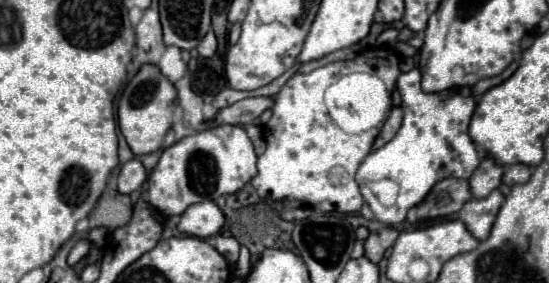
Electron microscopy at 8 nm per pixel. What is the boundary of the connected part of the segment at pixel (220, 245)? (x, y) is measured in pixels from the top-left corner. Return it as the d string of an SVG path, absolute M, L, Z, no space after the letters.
M216 235L214 241L216 241L216 251L220 251L220 255L228 259L228 263L236 263L240 243L234 237L224 237L224 235Z

